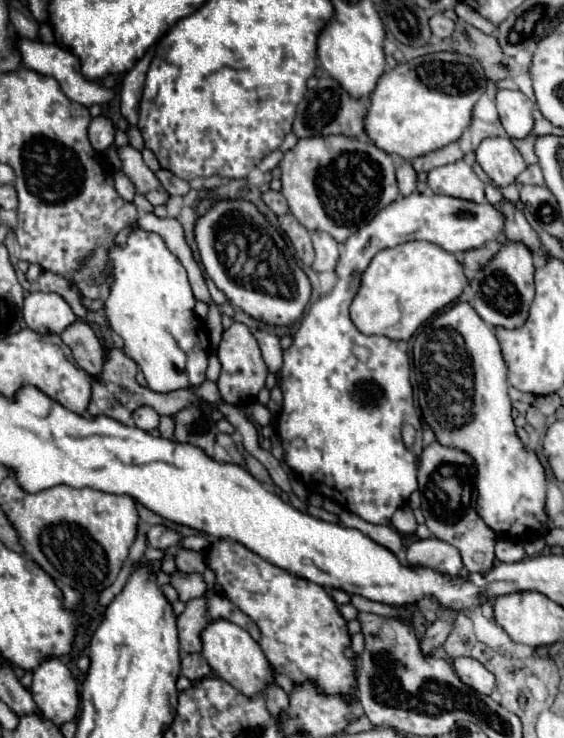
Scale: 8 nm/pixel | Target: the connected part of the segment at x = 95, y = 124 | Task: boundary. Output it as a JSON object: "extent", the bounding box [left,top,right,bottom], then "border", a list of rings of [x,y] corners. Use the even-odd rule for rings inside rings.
{"extent":[88,115,114,151],"border":[[[98,115],[88,127],[88,139],[96,151],[106,151],[114,143],[114,125],[108,117]]]}

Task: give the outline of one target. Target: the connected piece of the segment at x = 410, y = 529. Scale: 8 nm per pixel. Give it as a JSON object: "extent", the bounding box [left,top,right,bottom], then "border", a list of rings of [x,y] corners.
{"extent":[392,505,416,533],"border":[[[406,505],[406,507],[400,507],[394,515],[392,515],[392,527],[400,533],[414,533],[416,531],[416,519],[414,519],[414,513],[412,509]]]}

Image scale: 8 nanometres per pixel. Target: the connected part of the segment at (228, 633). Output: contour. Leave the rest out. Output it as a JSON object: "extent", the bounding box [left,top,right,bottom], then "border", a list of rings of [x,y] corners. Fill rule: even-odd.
{"extent":[200,619,272,697],"border":[[[216,619],[216,621],[210,621],[202,633],[200,633],[200,639],[202,639],[202,655],[206,657],[206,661],[210,663],[212,671],[228,681],[230,685],[234,685],[238,691],[242,691],[244,695],[252,697],[260,691],[266,689],[268,683],[272,683],[272,667],[266,659],[266,655],[262,653],[260,645],[242,629],[238,627],[236,623],[230,623],[228,619]]]}

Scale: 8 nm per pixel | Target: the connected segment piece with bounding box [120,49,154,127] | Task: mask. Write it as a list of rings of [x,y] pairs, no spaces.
[[[150,49],[136,65],[132,71],[128,71],[128,75],[122,81],[122,89],[120,89],[120,111],[122,117],[128,121],[130,127],[134,127],[138,123],[138,105],[140,105],[140,97],[142,97],[142,87],[144,87],[144,79],[146,79],[146,71],[148,65],[152,61],[154,49]]]

